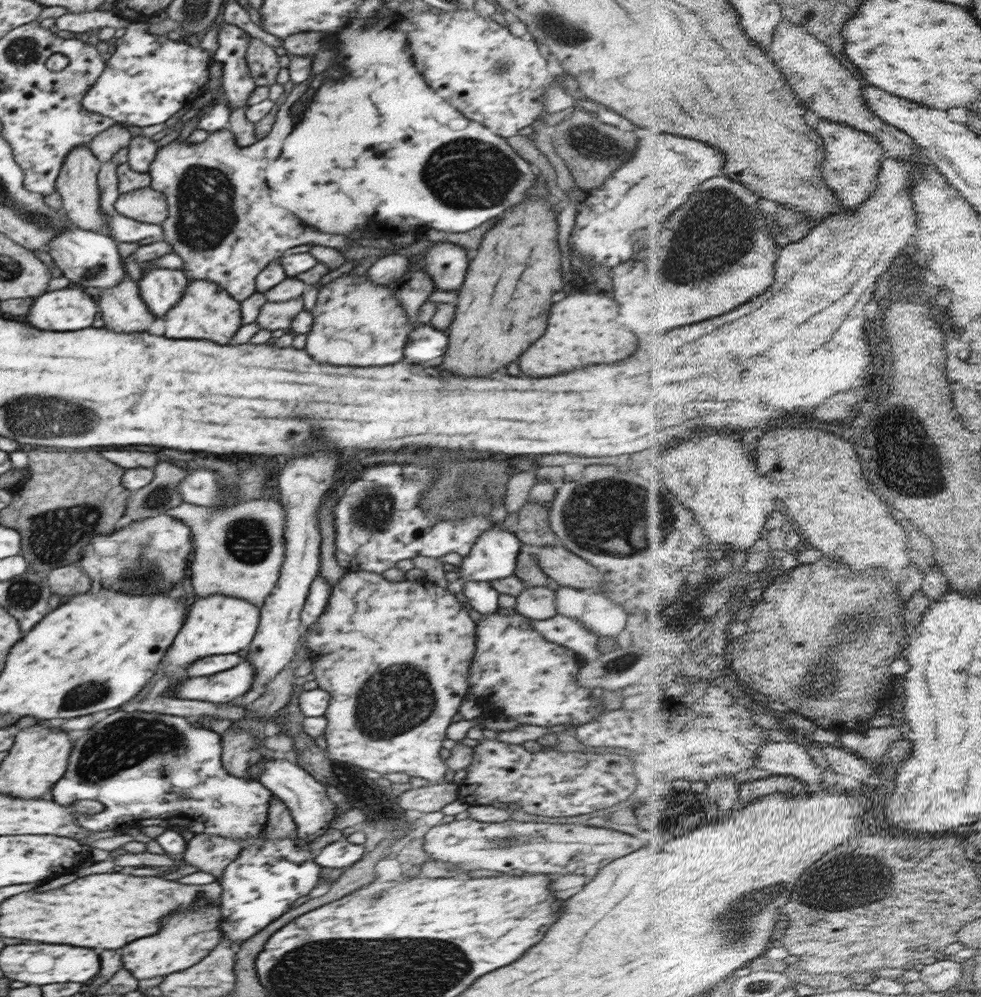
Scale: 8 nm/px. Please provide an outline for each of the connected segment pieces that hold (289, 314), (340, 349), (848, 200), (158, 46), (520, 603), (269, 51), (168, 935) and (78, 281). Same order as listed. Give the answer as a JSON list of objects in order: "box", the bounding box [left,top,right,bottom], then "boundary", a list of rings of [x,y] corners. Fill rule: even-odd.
[{"box":[256,295,304,330],"boundary":[[[302,295],[288,302],[268,302],[260,307],[256,324],[266,330],[290,330],[294,316],[304,309]]]},{"box":[305,270,412,366],"boundary":[[[343,270],[324,282],[311,313],[313,325],[307,332],[305,348],[318,362],[340,366],[386,366],[402,360],[402,350],[412,326],[391,285],[370,282],[367,273],[354,276]]]},{"box":[820,118,887,209],"boundary":[[[829,118],[822,119],[820,134],[824,136],[828,146],[827,161],[824,163],[823,171],[829,185],[839,196],[843,209],[861,208],[880,188],[883,161],[887,157],[885,148],[879,143],[877,136]]]},{"box":[83,21,212,131],"boundary":[[[131,21],[125,34],[113,43],[116,46],[113,56],[105,62],[101,75],[84,95],[83,107],[86,110],[113,118],[118,124],[140,126],[146,131],[154,124],[165,123],[183,105],[205,91],[212,58],[200,46],[194,48],[185,39],[170,40],[166,35],[148,34],[144,22]]]},{"box":[515,586,557,620],"boundary":[[[545,586],[527,587],[516,597],[515,610],[532,620],[548,620],[557,615],[555,591]]]},{"box":[245,37,281,86],"boundary":[[[251,37],[245,58],[251,77],[257,86],[269,86],[276,83],[276,76],[278,76],[278,71],[281,68],[279,57],[267,43]]]},{"box":[120,904,222,980],"boundary":[[[202,904],[192,910],[178,912],[162,920],[162,928],[158,934],[142,938],[140,942],[130,942],[120,952],[124,968],[138,980],[166,976],[172,972],[186,970],[198,964],[222,940],[220,904]]]},{"box":[49,227,126,290],"boundary":[[[80,227],[63,230],[55,236],[49,244],[49,253],[53,256],[53,262],[68,278],[69,284],[79,288],[98,288],[106,290],[121,284],[126,273],[124,262],[118,253],[117,241],[102,233],[97,233]]]}]

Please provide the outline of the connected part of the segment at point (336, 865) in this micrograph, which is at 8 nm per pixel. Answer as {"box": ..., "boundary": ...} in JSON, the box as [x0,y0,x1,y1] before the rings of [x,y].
{"box":[315,838,366,869],"boundary":[[[346,838],[327,845],[315,854],[315,862],[323,869],[349,869],[366,853],[364,845],[354,845]]]}

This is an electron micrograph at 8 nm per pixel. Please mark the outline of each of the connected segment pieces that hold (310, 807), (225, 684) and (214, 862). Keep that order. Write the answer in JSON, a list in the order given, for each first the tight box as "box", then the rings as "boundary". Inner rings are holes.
[{"box":[258,757,338,843],"boundary":[[[277,757],[271,761],[261,761],[262,774],[258,780],[284,804],[290,808],[290,814],[297,826],[297,836],[304,838],[311,843],[315,837],[326,834],[330,822],[337,816],[338,812],[333,806],[326,792],[326,785],[312,778],[312,775],[305,771],[299,763],[291,761],[286,757]]]},{"box":[172,660,256,704],"boundary":[[[246,660],[238,666],[200,678],[188,678],[174,686],[172,698],[182,700],[202,700],[212,704],[228,703],[238,696],[244,695],[254,683],[256,671]],[[196,682],[196,684],[194,684]]]},{"box":[184,834,240,878],"boundary":[[[195,834],[188,841],[188,848],[184,853],[186,863],[218,878],[224,872],[224,868],[240,854],[240,850],[226,850],[226,840],[220,838],[222,836]]]}]

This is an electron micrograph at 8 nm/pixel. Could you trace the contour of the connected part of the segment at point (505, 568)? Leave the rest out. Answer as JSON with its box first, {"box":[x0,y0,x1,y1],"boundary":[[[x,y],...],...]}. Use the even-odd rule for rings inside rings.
{"box":[449,519,520,593],"boundary":[[[490,519],[490,530],[482,532],[480,538],[472,545],[472,550],[464,557],[460,567],[460,577],[449,583],[450,593],[463,592],[463,582],[465,580],[473,581],[491,581],[502,579],[513,575],[516,568],[517,558],[520,551],[520,542],[512,533],[512,529],[508,523],[492,523]]]}

